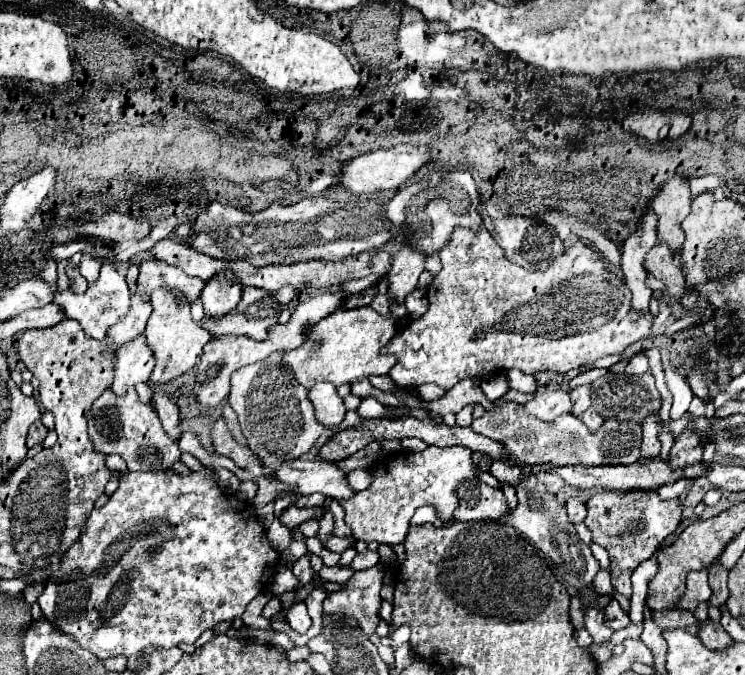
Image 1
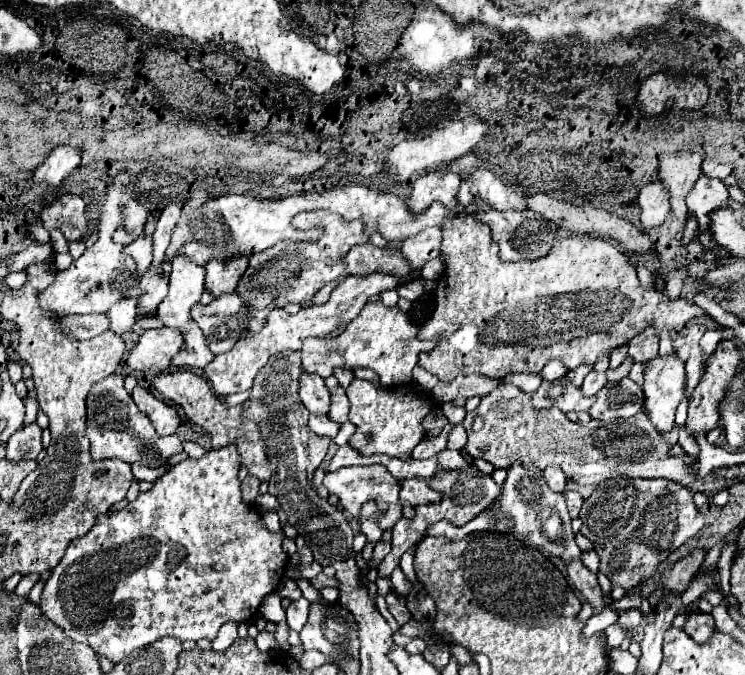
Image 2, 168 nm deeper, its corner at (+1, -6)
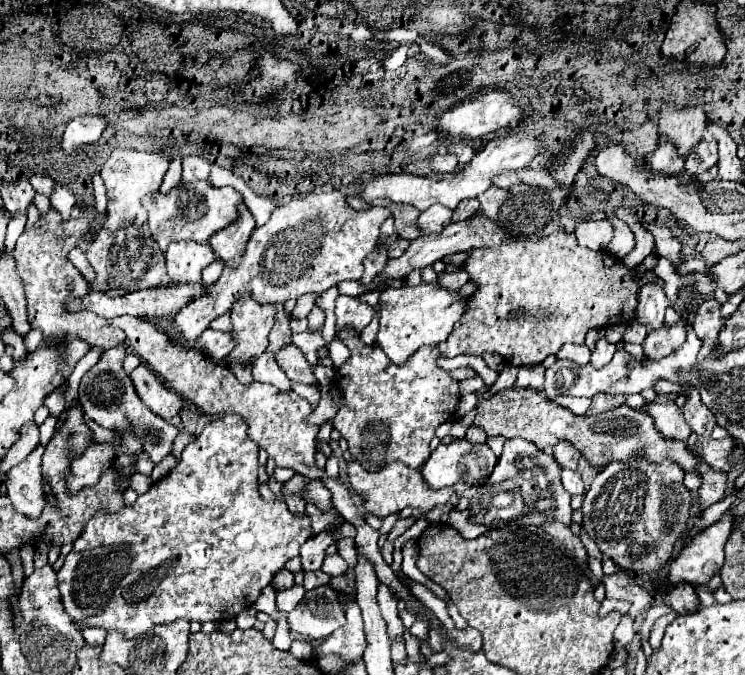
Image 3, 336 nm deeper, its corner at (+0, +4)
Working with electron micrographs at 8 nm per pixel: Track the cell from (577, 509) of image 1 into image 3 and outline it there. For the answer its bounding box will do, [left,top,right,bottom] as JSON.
[561,468,585,496]

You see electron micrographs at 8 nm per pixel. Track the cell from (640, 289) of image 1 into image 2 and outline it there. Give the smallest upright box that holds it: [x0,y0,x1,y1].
[638,182,670,228]

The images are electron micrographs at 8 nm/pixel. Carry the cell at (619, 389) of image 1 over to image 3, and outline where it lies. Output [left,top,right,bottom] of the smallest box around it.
[585,394,625,416]

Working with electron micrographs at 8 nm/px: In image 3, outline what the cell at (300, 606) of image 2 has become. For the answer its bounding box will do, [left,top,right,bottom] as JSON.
[277,586,303,612]

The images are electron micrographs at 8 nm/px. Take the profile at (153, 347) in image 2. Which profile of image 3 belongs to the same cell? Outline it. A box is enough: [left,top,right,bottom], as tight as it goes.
[173,188,391,346]

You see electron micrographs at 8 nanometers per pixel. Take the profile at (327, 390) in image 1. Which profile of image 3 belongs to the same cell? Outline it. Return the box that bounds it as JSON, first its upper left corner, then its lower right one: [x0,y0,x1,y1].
[275,344,315,384]

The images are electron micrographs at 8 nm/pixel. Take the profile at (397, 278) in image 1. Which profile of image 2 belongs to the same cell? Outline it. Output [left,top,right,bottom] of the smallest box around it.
[402,226,442,270]

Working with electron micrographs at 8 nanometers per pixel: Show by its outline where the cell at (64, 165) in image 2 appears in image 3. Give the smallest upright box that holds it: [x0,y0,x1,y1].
[61,114,109,152]

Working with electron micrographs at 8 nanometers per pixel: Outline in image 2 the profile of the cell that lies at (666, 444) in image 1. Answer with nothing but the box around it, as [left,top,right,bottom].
[628,330,658,364]

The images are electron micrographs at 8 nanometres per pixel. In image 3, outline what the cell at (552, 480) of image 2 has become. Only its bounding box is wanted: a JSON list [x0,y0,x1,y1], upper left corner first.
[553,440,581,470]

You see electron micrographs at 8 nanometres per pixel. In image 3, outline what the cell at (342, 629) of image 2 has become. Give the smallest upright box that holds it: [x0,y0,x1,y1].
[287,586,345,640]

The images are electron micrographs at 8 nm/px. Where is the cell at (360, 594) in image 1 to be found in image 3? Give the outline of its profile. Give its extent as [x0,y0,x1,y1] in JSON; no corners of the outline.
[423,440,495,498]

